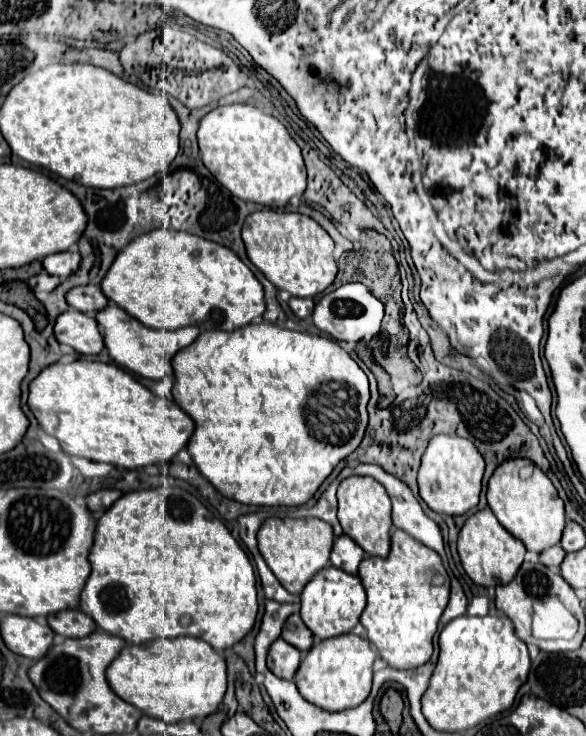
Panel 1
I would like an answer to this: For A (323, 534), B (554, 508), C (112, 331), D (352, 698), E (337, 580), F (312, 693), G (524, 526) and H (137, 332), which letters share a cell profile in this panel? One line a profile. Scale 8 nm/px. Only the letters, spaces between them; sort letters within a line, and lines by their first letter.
A
B G
C H
D F
E

